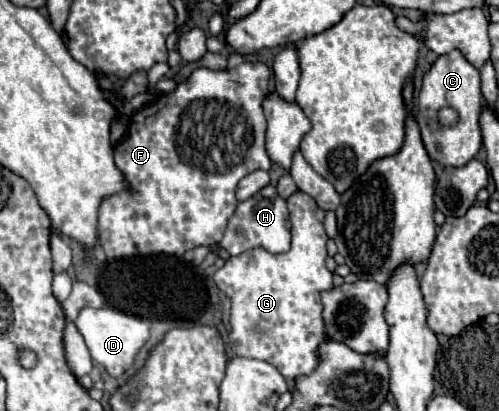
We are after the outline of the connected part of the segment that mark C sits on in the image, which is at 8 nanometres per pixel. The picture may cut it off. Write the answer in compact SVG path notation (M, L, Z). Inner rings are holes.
M459 50L439 56L437 62L431 66L431 70L423 76L423 88L419 92L417 102L417 124L421 130L421 140L431 160L435 160L441 166L461 168L475 158L475 154L481 148L481 128L479 128L481 106L483 106L483 94L481 94L479 70L473 68ZM447 106L457 110L459 114L459 122L455 126L443 126L437 118L437 112Z

